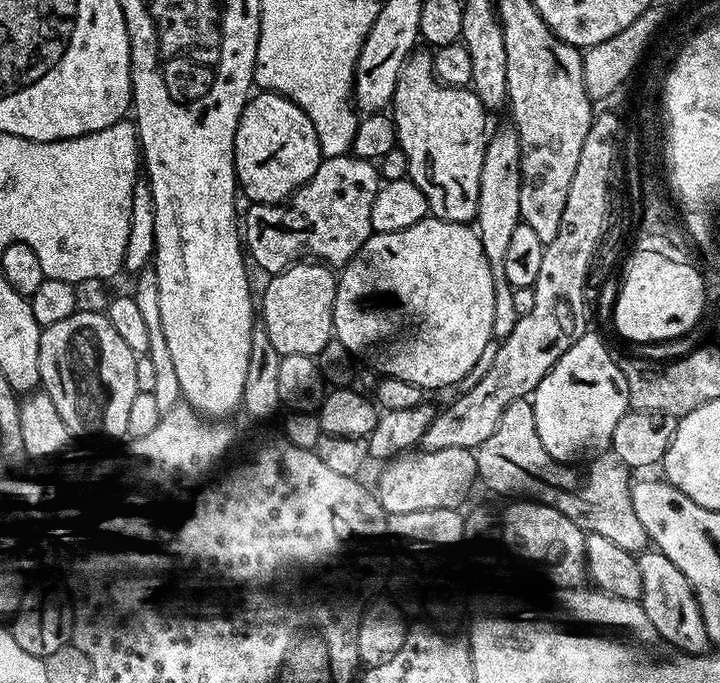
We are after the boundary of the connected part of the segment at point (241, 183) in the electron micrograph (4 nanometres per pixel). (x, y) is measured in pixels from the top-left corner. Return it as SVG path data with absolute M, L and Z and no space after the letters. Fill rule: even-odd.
M260 90L245 104L234 138L236 184L245 201L282 204L318 170L320 139L302 109L276 92Z

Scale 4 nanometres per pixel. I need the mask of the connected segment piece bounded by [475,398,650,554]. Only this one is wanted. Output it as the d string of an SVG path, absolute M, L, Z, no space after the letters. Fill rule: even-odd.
M531 399L510 402L494 434L490 434L490 438L486 438L486 442L482 442L479 448L475 449L475 454L476 475L482 484L484 480L485 486L492 491L517 492L520 495L517 497L556 508L562 514L566 514L566 518L570 518L570 522L574 522L574 526L578 526L586 534L589 532L602 534L602 538L610 538L614 546L622 546L622 550L627 552L639 554L649 547L649 533L636 513L637 501L634 499L634 488L632 492L632 484L628 481L629 468L615 458L607 458L608 460L594 461L589 466L588 472L583 472L580 468L572 468L576 466L571 463L554 459L538 438L538 426L534 422Z

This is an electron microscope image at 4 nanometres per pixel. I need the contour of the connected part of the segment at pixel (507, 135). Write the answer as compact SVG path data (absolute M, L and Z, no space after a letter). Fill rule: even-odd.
M507 126L501 132L491 133L484 146L484 161L480 171L480 185L476 199L476 219L474 227L480 234L482 250L488 259L488 265L494 278L496 294L494 308L497 317L511 317L514 313L511 284L506 282L504 273L504 255L506 245L510 243L510 234L514 234L514 226L520 219L520 140L516 137L516 129Z

